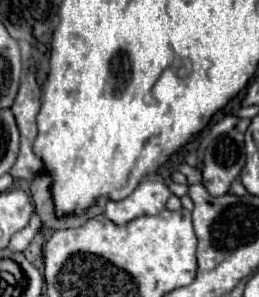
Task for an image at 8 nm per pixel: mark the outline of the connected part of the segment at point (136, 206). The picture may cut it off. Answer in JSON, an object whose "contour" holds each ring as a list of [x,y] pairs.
{"contour":[[[141,181],[139,187],[121,201],[109,201],[105,217],[117,225],[125,225],[143,215],[157,215],[165,209],[171,189],[161,181]]]}

